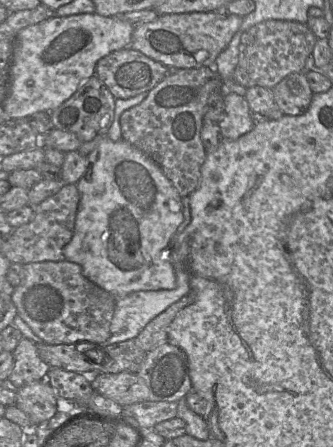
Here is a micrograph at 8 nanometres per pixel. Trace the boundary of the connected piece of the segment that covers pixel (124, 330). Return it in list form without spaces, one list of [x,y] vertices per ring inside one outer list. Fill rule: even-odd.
[[[173,262],[173,265],[177,276],[176,288],[136,291],[124,297],[116,298],[115,312],[110,326],[110,337],[103,343],[92,346],[89,349],[95,349],[97,352],[102,352],[102,349],[108,345],[128,339],[135,339],[153,318],[166,310],[170,305],[186,296],[191,290],[189,275],[185,267],[179,262]]]

